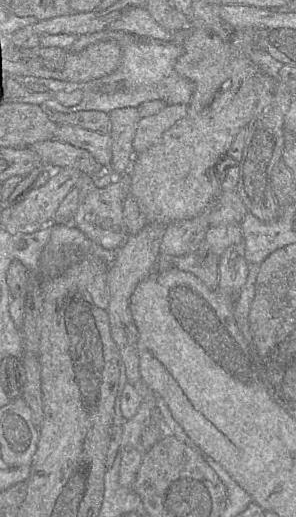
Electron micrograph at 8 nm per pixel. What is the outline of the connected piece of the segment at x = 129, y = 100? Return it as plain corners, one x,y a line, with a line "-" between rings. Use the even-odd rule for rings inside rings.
108,27
102,31
107,31
109,40
117,41
122,48
121,61
118,67
110,75
87,82
77,83
41,78
42,83
54,93
53,98
42,105
50,117
52,112
73,113
90,110
110,114
113,110
138,107
140,104
151,100
162,100
167,105
189,104
194,92
194,85
190,80
180,76
174,69
176,59
183,53
181,45
155,38
141,38
134,34
121,30
112,30
-
108,83
124,83
128,90
119,90
110,94
101,92
100,87
-
76,90
83,92
83,99
75,106
65,107
56,98
57,93
60,91
71,92

